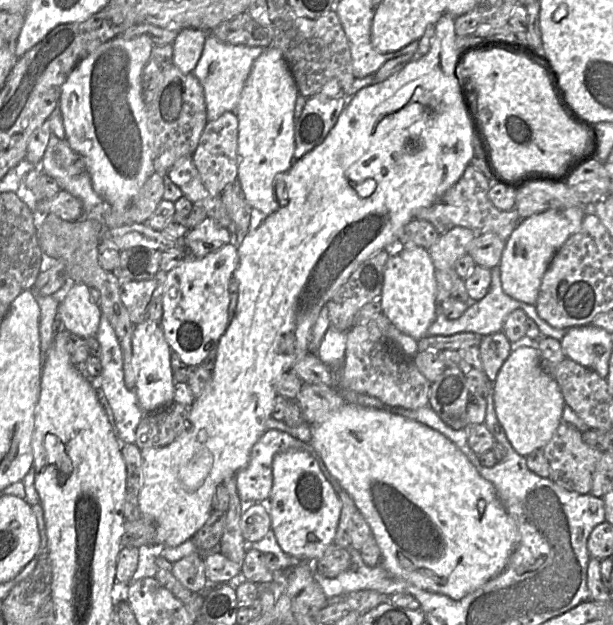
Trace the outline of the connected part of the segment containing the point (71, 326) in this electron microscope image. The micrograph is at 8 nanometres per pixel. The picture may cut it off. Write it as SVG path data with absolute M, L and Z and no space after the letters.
M68 281L66 294L58 308L61 327L83 339L96 336L102 311L92 301L90 288L82 283Z

